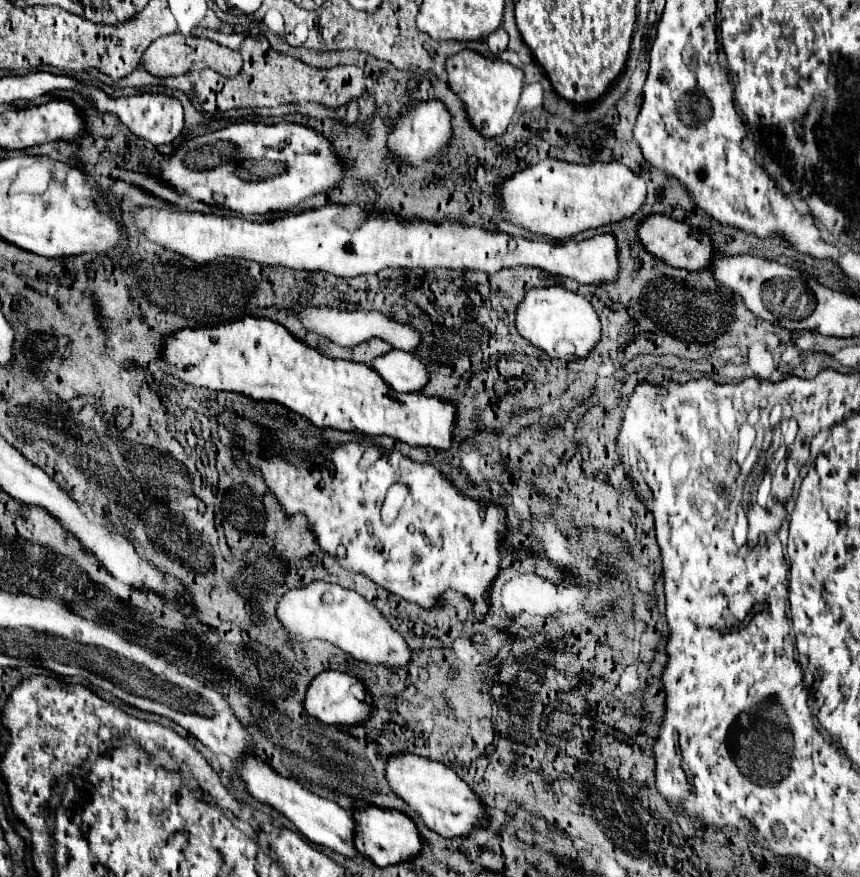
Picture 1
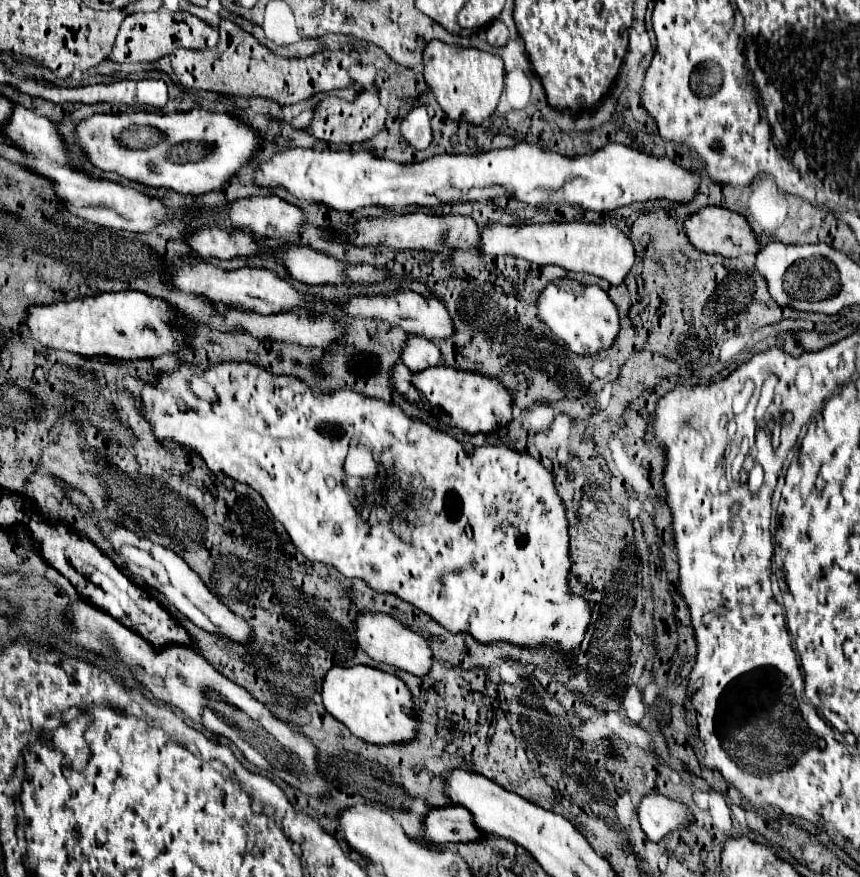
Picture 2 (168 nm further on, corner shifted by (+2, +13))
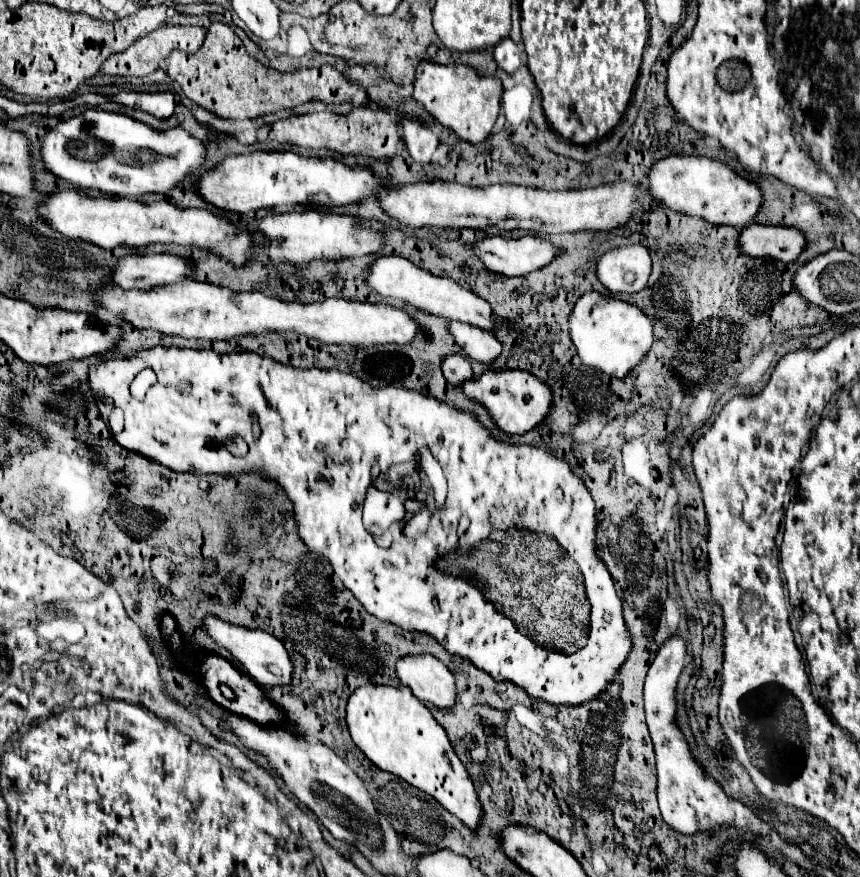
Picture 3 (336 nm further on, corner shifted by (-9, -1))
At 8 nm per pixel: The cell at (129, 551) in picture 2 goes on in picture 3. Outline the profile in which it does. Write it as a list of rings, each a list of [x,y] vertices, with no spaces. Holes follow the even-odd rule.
[[[207,614],[203,620],[203,628],[207,634],[225,650],[233,654],[233,658],[243,666],[245,674],[253,678],[261,686],[279,686],[279,684],[289,684],[291,680],[291,660],[287,656],[287,650],[281,640],[277,640],[273,634],[263,632],[263,630],[249,630],[243,626],[233,626],[219,616]]]

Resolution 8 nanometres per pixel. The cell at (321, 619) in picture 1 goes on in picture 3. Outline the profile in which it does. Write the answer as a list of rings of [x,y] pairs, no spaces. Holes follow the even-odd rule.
[[[431,654],[401,656],[395,664],[397,678],[409,686],[421,702],[431,702],[437,708],[451,708],[455,702],[455,678],[441,660]]]

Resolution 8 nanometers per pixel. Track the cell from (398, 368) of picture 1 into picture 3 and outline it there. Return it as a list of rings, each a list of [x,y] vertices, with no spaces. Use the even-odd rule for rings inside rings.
[[[461,354],[445,356],[441,362],[441,372],[449,384],[461,384],[461,380],[471,380],[473,370],[469,366],[469,360]]]

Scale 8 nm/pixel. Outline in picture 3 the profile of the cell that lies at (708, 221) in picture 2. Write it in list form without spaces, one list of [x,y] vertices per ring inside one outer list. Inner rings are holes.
[[[755,222],[741,228],[739,242],[741,254],[749,258],[771,258],[793,262],[805,246],[803,232],[785,226],[759,226]]]

